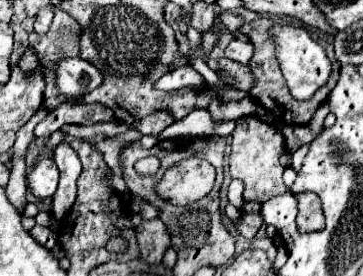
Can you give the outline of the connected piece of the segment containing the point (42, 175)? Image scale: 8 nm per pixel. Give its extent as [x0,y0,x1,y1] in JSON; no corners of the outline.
[28,159,58,199]

